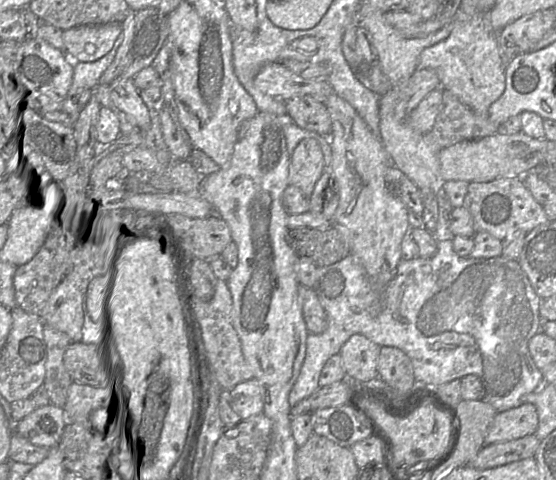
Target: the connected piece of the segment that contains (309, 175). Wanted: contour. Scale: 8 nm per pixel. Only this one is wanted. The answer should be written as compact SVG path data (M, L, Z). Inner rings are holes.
M315 139L302 140L290 158L289 185L310 197L314 186L325 171L323 153Z

